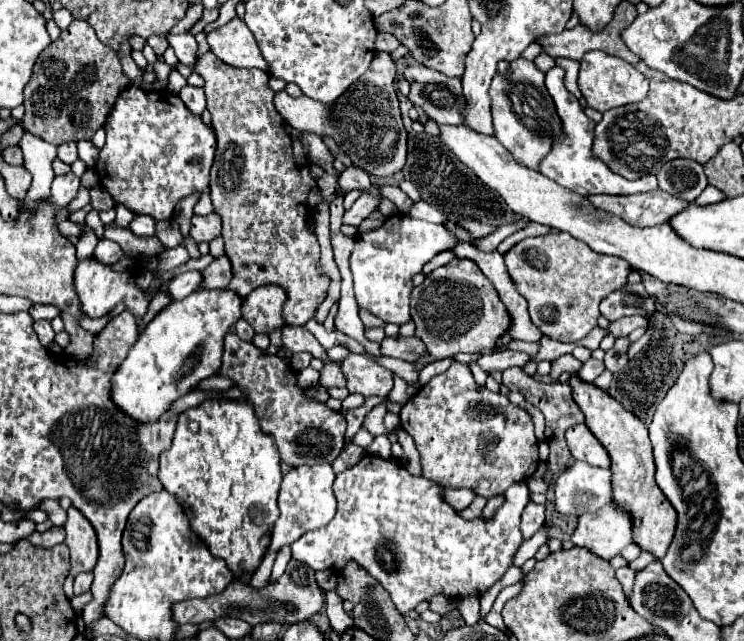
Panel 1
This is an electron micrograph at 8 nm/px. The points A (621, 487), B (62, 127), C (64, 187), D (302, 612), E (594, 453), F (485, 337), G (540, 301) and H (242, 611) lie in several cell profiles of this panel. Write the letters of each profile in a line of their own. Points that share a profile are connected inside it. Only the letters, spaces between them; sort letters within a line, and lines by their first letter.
A
B
C
D H
E
F
G

